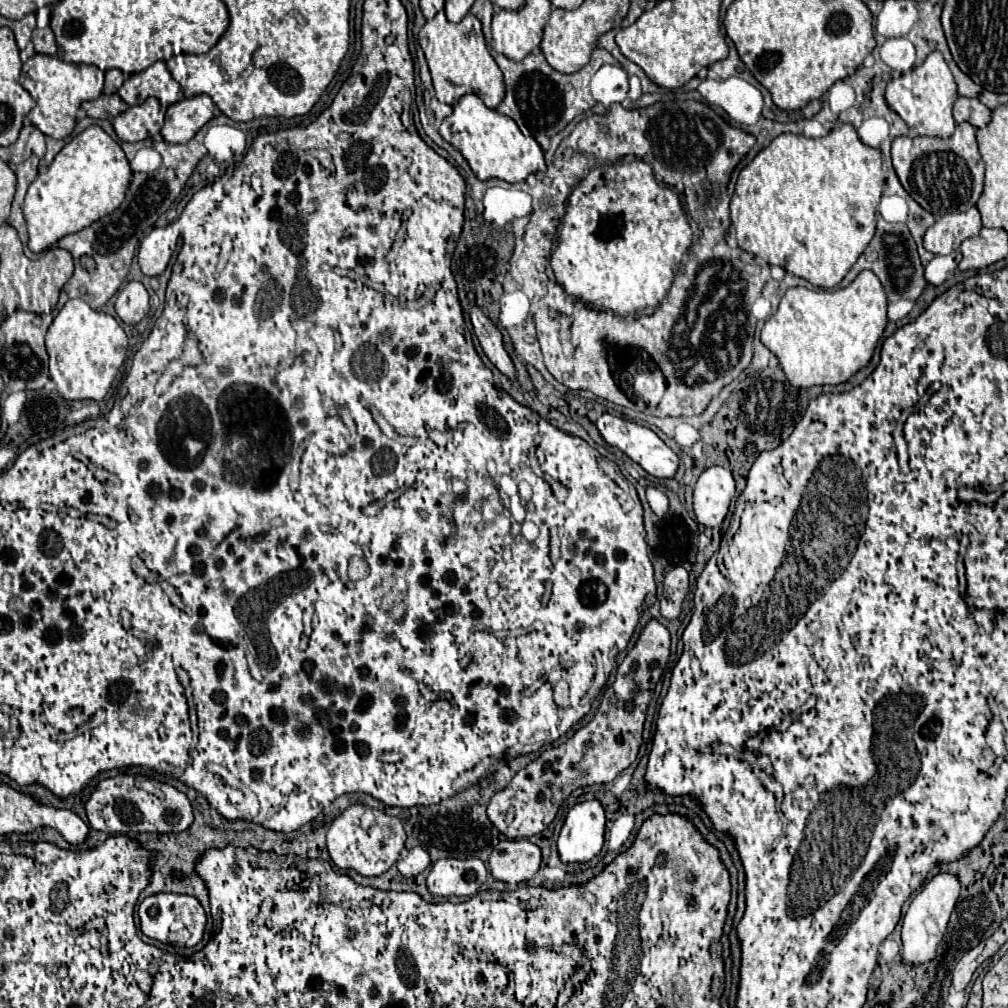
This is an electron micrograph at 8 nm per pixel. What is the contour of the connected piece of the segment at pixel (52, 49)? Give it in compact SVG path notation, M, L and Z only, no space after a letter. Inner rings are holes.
M36 28L32 32L32 44L38 54L56 56L56 40L54 40L54 32L50 28L42 28L42 30Z

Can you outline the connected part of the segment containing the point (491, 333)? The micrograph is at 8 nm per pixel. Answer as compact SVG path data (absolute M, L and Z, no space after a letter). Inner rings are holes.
M474 306L472 308L472 314L470 314L470 320L472 320L472 326L474 326L474 332L486 352L486 356L490 358L490 362L508 378L514 378L514 364L508 356L508 352L504 350L504 342L502 342L502 334L498 332L498 328L490 322L490 318L478 308Z

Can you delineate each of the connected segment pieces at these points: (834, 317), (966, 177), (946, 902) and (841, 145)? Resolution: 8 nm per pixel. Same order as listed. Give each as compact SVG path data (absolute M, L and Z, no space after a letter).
M862 270L846 288L838 290L788 288L776 314L762 328L762 344L778 356L792 386L842 384L870 362L888 324L886 308L884 288L872 270Z
M968 122L956 126L950 138L898 136L892 142L894 170L906 192L936 218L948 212L964 212L976 206L984 186L984 162L976 144L976 128Z
M952 874L934 876L924 886L924 890L920 890L914 896L902 922L902 964L916 968L916 964L926 964L928 960L932 960L932 956L936 956L936 948L946 932L948 918L958 902L958 896L960 896L960 882Z
M842 124L832 128L824 138L806 138L802 134L780 134L776 136L770 146L758 152L758 156L740 172L735 185L734 194L730 200L729 216L732 220L732 228L738 238L738 246L754 256L764 258L772 266L782 266L788 274L800 276L808 280L816 288L834 288L842 282L842 278L848 274L848 270L854 266L858 256L864 252L868 242L874 236L876 230L876 206L882 196L882 186L884 186L884 172L882 172L882 158L878 148L868 148L856 134L856 128L852 124Z

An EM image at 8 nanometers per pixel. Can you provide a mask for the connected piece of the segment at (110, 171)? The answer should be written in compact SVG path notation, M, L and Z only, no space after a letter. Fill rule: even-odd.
M88 126L56 154L52 164L40 168L38 178L28 188L22 206L30 236L28 248L34 254L44 252L66 234L80 232L112 214L124 202L130 176L132 170L124 150L100 126Z

